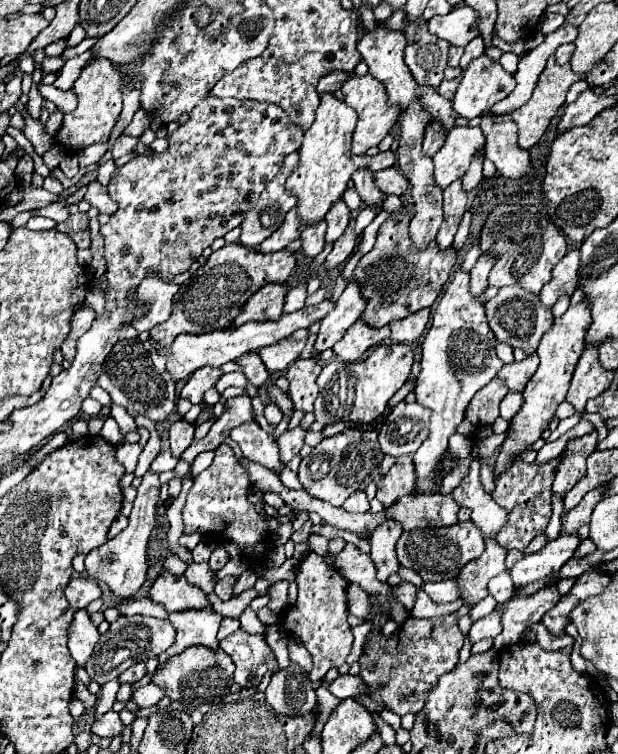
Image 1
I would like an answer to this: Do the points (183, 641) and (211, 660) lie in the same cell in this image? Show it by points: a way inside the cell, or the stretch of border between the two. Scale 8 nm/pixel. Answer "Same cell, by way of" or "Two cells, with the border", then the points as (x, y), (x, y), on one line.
Two cells, with the border (152, 682), (154, 675), (162, 669), (163, 665), (171, 657), (182, 653), (185, 649), (197, 645), (204, 645), (212, 650), (220, 648)

